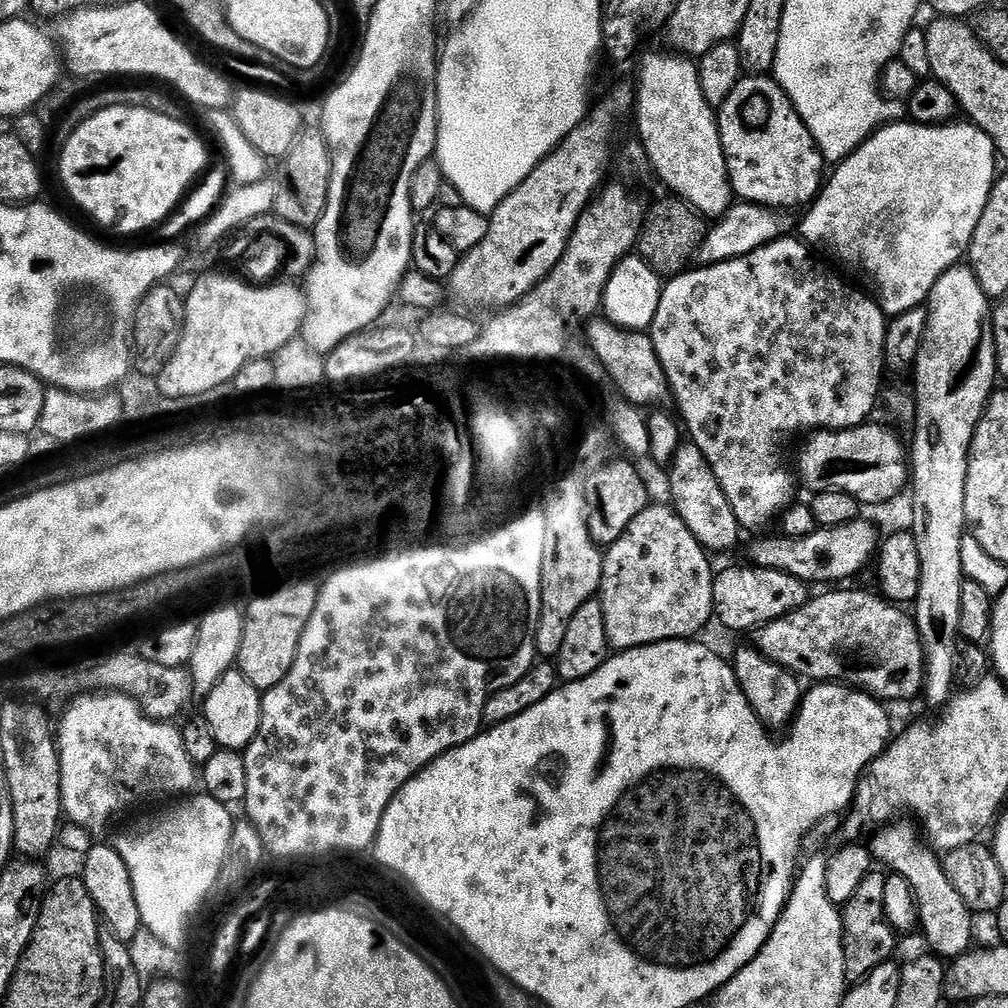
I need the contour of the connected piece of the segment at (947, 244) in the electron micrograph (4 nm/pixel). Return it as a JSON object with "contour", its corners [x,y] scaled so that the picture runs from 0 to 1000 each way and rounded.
{"contour":[[[886,121],[874,127],[852,149],[828,164],[829,172],[826,175],[824,172],[820,176],[819,182],[814,186],[813,193],[806,199],[804,205],[799,209],[803,210],[799,212],[798,219],[794,222],[795,231],[793,230],[793,233],[803,246],[811,251],[818,250],[818,252],[813,252],[820,255],[822,259],[830,258],[831,261],[846,266],[862,282],[860,285],[878,314],[888,315],[897,310],[902,310],[905,306],[914,305],[924,294],[934,272],[949,265],[957,257],[960,244],[966,236],[966,228],[970,228],[970,216],[974,216],[974,208],[978,208],[984,185],[990,178],[990,170],[988,171],[990,152],[984,138],[968,123],[963,121],[948,122],[917,124],[906,121]]]}

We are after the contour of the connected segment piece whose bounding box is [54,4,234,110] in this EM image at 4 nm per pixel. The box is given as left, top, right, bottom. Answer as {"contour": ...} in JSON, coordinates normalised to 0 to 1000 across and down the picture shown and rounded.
{"contour":[[[115,4],[102,8],[78,8],[57,19],[55,39],[65,57],[65,63],[79,75],[156,75],[172,83],[190,103],[199,103],[203,109],[225,108],[232,99],[232,87],[222,75],[217,75],[206,63],[201,63],[169,29],[147,4]]]}

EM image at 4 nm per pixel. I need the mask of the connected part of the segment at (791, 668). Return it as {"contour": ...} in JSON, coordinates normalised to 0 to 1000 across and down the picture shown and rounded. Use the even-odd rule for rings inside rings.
{"contour":[[[841,583],[838,587],[821,587],[818,591],[807,590],[801,597],[790,603],[786,607],[780,608],[776,613],[764,616],[763,619],[754,620],[749,628],[749,642],[753,643],[754,648],[760,653],[764,653],[772,661],[776,661],[782,667],[789,667],[791,672],[797,673],[802,677],[829,677],[834,674],[833,671],[845,658],[849,655],[849,676],[847,676],[850,684],[856,685],[869,691],[874,696],[882,696],[881,694],[905,694],[910,689],[914,689],[919,674],[919,660],[917,658],[917,639],[913,636],[913,626],[909,624],[908,614],[904,610],[901,611],[896,607],[896,602],[890,601],[888,598],[882,597],[876,590],[865,587],[848,587],[847,584]]]}

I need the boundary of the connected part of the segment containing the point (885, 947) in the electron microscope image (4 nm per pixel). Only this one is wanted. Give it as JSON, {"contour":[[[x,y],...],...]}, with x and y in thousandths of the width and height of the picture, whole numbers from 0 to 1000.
{"contour":[[[873,863],[862,865],[851,879],[841,896],[835,901],[835,928],[837,931],[837,965],[842,973],[852,974],[863,967],[872,956],[880,956],[886,951],[890,926],[877,910],[877,888],[879,887],[878,866]]]}

